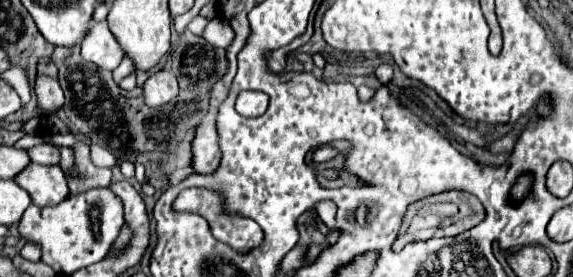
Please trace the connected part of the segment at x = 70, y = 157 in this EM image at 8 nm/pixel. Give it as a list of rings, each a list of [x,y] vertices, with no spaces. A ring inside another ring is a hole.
[[[59,146],[59,152],[61,152],[61,170],[65,172],[67,178],[79,178],[79,172],[75,168],[75,152],[73,148],[67,148],[67,146]]]

